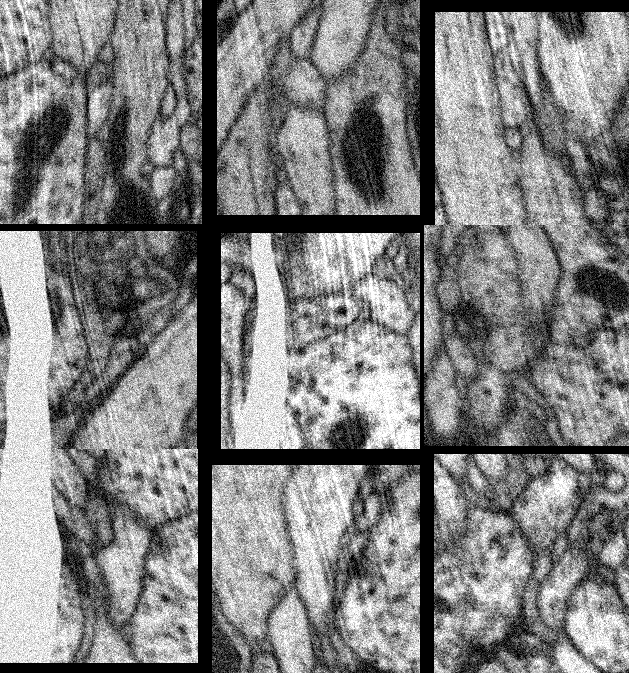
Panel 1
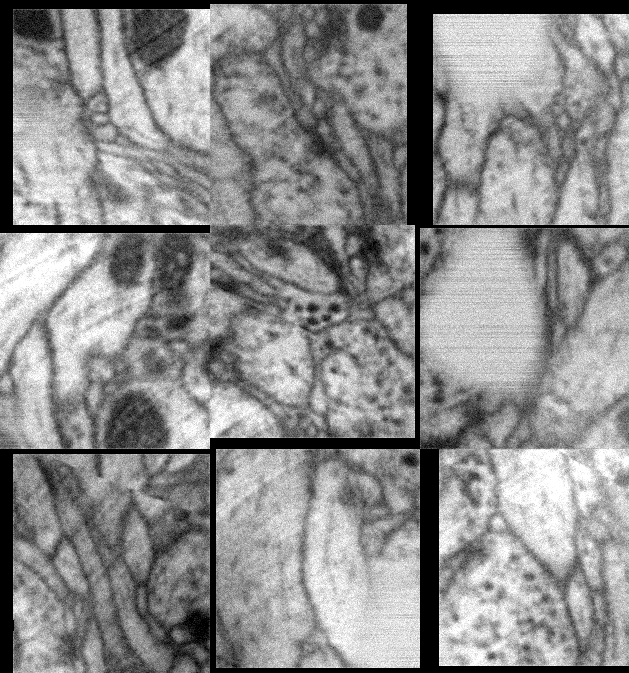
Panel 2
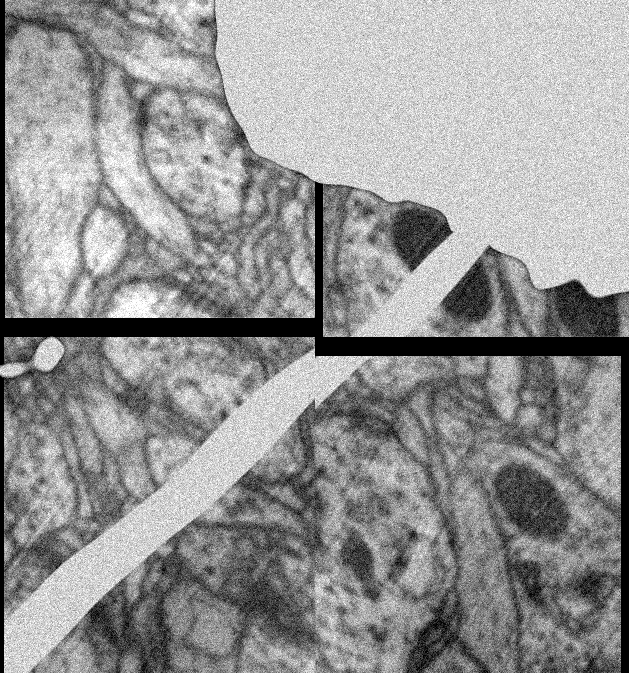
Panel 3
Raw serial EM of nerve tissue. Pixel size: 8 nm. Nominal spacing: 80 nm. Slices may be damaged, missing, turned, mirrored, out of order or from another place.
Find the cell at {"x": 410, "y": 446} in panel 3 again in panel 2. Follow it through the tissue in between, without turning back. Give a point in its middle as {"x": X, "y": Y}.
{"x": 394, "y": 314}

